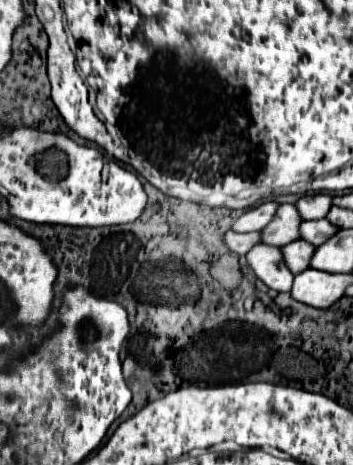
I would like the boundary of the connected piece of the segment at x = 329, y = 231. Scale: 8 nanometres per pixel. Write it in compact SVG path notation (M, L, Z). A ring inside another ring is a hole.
M319 219L319 221L303 221L299 235L311 243L311 245L321 245L323 241L327 241L333 233L337 231L335 225L331 225L327 219Z

